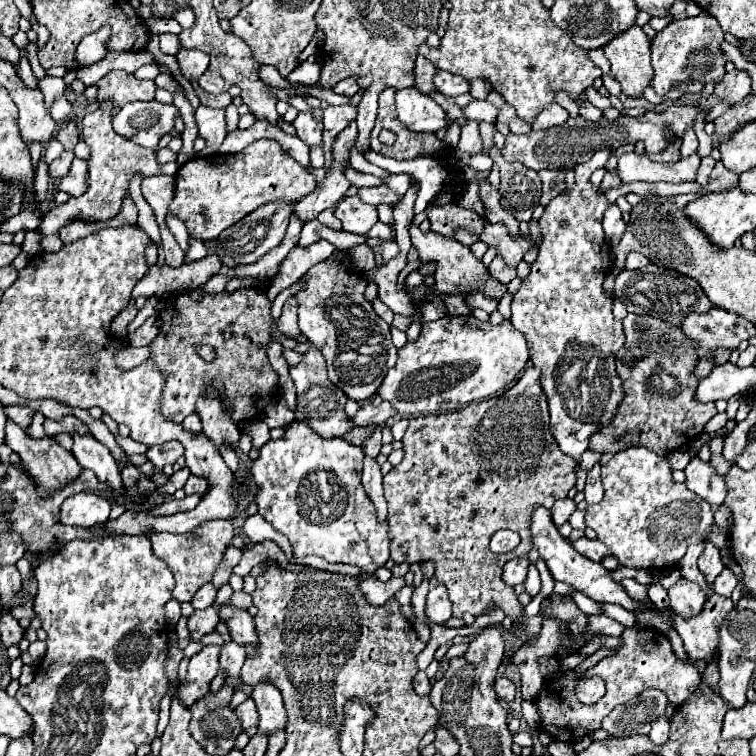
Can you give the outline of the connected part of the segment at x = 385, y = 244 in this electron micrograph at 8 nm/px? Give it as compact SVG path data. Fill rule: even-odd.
M369 238L367 244L370 247L380 245L382 249L383 264L387 264L391 258L394 258L399 253L399 247L395 241L384 241L378 238Z

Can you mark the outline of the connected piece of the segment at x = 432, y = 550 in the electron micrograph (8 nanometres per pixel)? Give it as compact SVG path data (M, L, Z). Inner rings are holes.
M531 366L525 370L525 374L521 376L521 380L509 388L505 394L501 396L495 396L495 398L489 398L485 402L477 402L473 406L465 406L463 410L459 412L453 412L453 414L431 414L431 416L425 416L425 418L413 418L409 420L409 428L407 428L407 434L403 438L403 450L405 450L405 456L403 456L403 462L395 468L391 468L391 472L387 476L383 476L383 490L385 490L385 500L387 500L387 506L389 506L389 534L391 534L391 558L395 564L401 564L401 562L427 562L427 560L433 560L435 562L435 578L439 582L443 582L447 586L447 592L449 592L449 600L453 604L453 616L461 618L463 612L471 612L471 614L483 614L485 608L489 606L501 606L501 610L505 612L505 616L509 616L515 624L519 624L519 630L515 630L515 636L521 644L527 644L529 640L533 640L539 632L541 632L541 624L543 624L543 616L531 616L531 618L523 618L523 606L517 602L517 596L513 592L511 586L507 586L501 578L501 572L503 572L503 566L505 562L509 562L513 556L517 554L527 554L533 546L533 536L531 536L531 514L537 506L545 506L547 510L551 510L553 502L559 500L559 498L565 498L567 496L567 490L575 486L575 462L573 458L569 458L567 454L563 454L555 442L555 438L551 436L551 430L549 430L549 408L547 408L547 396L541 388L541 382L539 382L539 376L541 376L541 370ZM497 530L515 530L519 532L521 536L521 544L517 546L515 552L511 554L503 554L503 556L495 556L491 554L489 550L489 540L491 536L497 532Z

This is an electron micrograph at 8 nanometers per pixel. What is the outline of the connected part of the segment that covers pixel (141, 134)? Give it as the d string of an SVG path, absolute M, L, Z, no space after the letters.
M131 102L113 118L113 130L143 148L157 150L159 140L173 130L177 116L179 112L173 104Z

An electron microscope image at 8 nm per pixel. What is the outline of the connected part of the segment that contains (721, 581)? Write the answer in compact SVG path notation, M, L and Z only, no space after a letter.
M725 568L725 570L717 576L717 580L715 580L715 584L713 584L713 590L715 590L715 594L731 596L731 592L733 592L735 586L737 586L735 574L733 574L729 568Z

